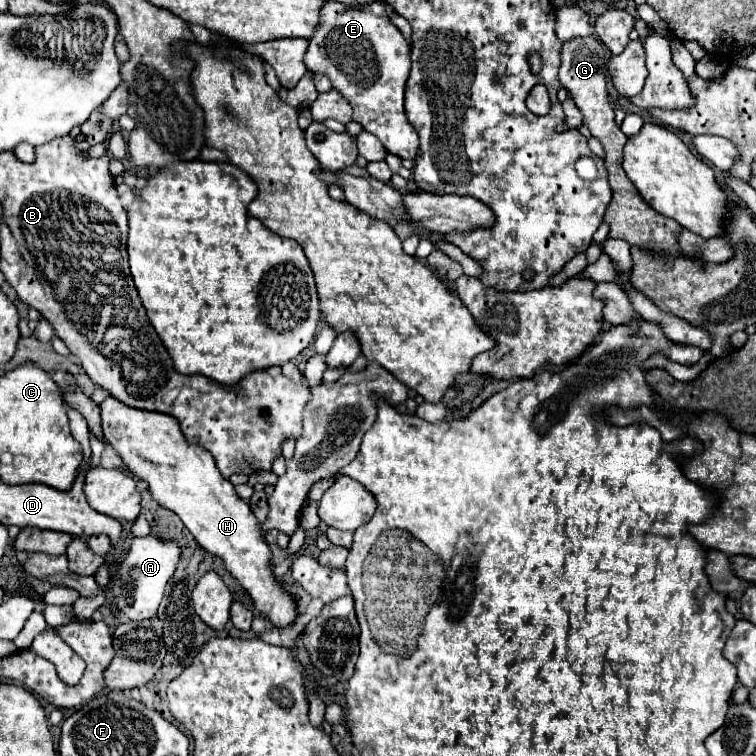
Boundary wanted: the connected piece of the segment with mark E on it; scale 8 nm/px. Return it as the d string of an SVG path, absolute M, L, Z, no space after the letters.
M326 2L304 62L310 72L322 72L330 78L332 86L340 90L354 108L352 120L366 132L378 136L388 154L410 160L418 156L418 134L404 112L404 86L410 74L410 44L390 22L382 2L368 4L366 8Z

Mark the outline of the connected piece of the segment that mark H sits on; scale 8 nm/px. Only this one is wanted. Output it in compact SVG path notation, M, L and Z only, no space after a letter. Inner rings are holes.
M112 396L100 404L100 410L104 438L122 458L124 468L148 484L152 498L160 506L176 512L206 552L224 560L228 572L244 590L248 590L262 616L266 616L274 626L292 626L296 620L296 602L282 590L280 582L276 582L272 574L270 546L258 528L260 524L250 512L250 506L238 498L230 480L222 478L212 454L202 446L190 444L176 418L168 414L128 408Z

